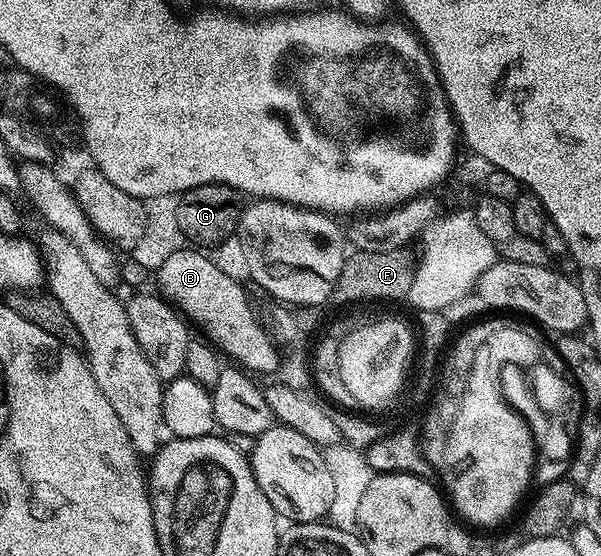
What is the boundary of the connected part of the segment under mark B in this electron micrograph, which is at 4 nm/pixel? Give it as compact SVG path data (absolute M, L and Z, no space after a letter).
M181 246L174 254L170 254L156 271L158 284L162 287L161 295L185 313L191 321L194 319L203 324L211 336L209 339L218 345L227 357L230 355L236 359L233 361L243 369L252 374L277 373L280 349L274 343L267 325L265 328L258 321L258 316L250 305L249 294L242 289L240 281L233 280L220 265L213 264L202 252L205 251Z

